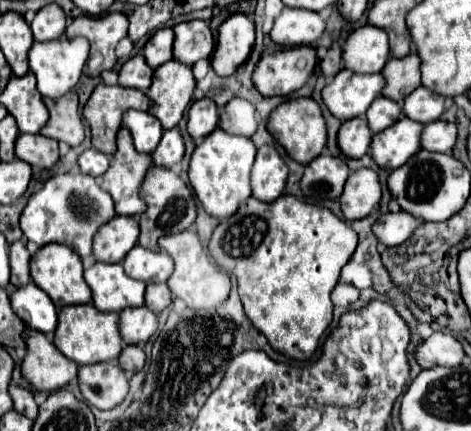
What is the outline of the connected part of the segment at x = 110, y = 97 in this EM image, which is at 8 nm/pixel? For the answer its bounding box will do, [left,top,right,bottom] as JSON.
[82,84,152,156]

